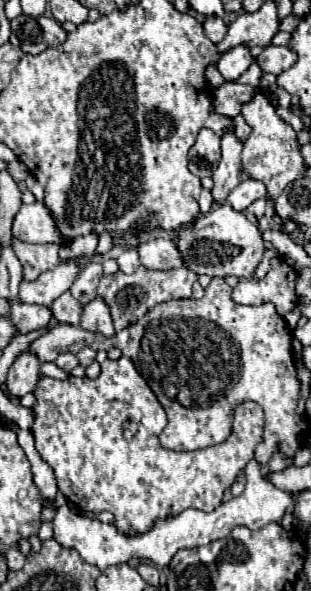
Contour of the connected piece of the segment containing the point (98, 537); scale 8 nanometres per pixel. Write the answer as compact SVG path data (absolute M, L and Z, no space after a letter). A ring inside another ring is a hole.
M252 460L246 466L246 488L244 492L230 500L220 504L216 510L202 512L188 508L180 512L178 516L170 518L158 518L152 526L152 530L144 534L120 534L114 524L102 524L100 520L92 520L88 516L76 514L70 510L68 504L60 506L56 516L54 516L54 538L66 546L66 548L76 548L78 554L90 562L96 564L100 570L106 570L108 566L128 562L132 558L146 558L152 560L158 566L168 566L172 556L182 550L182 548L198 548L204 544L210 544L214 540L226 538L236 526L246 526L250 530L258 530L268 526L270 522L278 522L284 512L294 504L292 496L284 490L278 490L274 484L270 484L266 478L262 478L258 470L258 462Z

